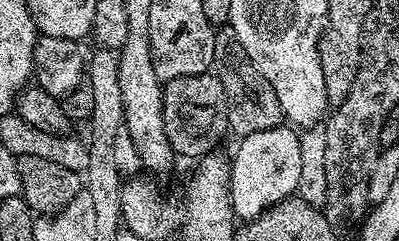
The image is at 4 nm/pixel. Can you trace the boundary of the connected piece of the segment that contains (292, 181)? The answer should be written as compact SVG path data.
M285 123L271 127L271 131L255 131L255 135L240 138L241 146L237 154L231 157L229 166L229 198L233 204L234 218L249 221L296 194L300 142L298 130Z

